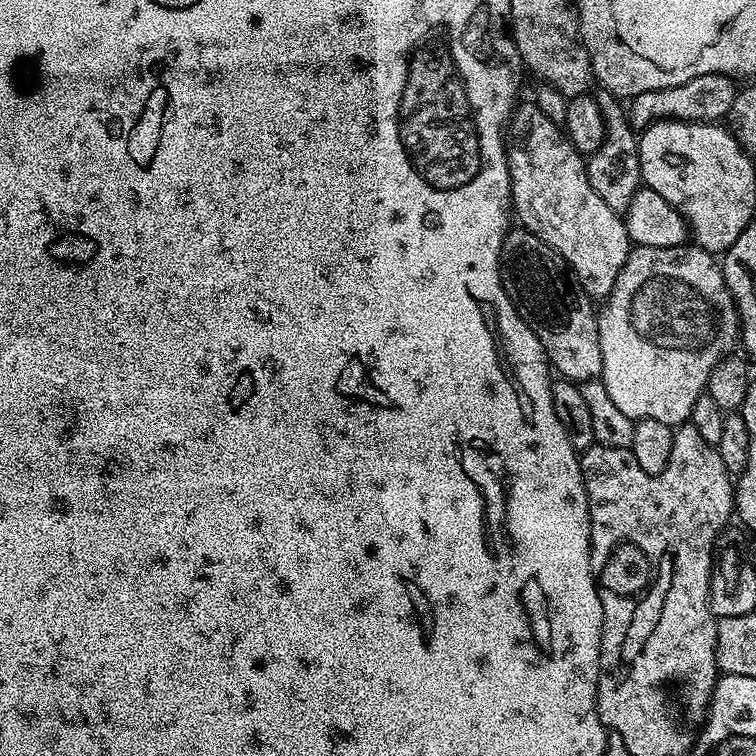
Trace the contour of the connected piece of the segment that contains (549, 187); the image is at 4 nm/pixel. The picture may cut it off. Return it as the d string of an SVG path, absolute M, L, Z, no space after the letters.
M534 102L521 103L513 111L510 123L506 128L506 144L508 147L508 173L512 183L512 207L519 223L527 228L546 246L550 246L572 267L572 273L580 280L580 285L593 301L603 301L614 290L618 282L618 274L628 261L630 241L621 213L610 210L598 194L594 194L594 186L590 186L588 166L585 157L568 140L568 133L563 127L550 118L546 118L543 110Z

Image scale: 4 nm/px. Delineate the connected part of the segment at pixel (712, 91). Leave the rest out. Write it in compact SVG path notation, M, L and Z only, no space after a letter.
M717 72L702 74L673 88L650 90L631 97L626 115L632 121L633 128L637 130L649 128L651 124L657 124L660 120L688 120L692 124L720 122L727 117L730 106L734 106L737 91L737 81L731 76L723 76Z

